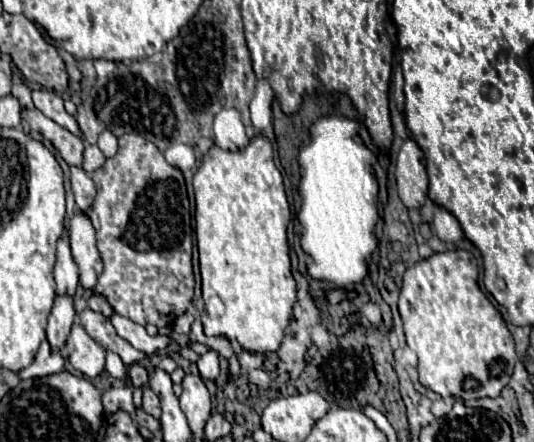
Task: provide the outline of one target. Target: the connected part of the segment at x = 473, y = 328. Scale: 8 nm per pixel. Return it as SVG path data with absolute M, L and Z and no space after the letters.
M447 250L447 252L441 252L441 254L433 254L431 258L427 260L421 260L417 262L415 266L407 268L405 276L403 276L403 286L401 286L401 294L399 294L399 314L403 318L403 326L405 326L405 338L407 338L407 346L417 354L419 358L419 364L417 364L417 370L419 370L419 382L429 388L437 394L441 394L443 398L452 396L455 399L461 398L461 400L473 400L473 398L497 398L501 394L501 390L509 384L509 378L513 374L513 366L515 366L515 360L517 360L517 352L515 352L515 344L513 344L513 336L511 332L507 330L507 324L505 320L501 318L499 310L491 304L491 300L481 292L479 284L477 284L477 260L471 252L467 250Z

